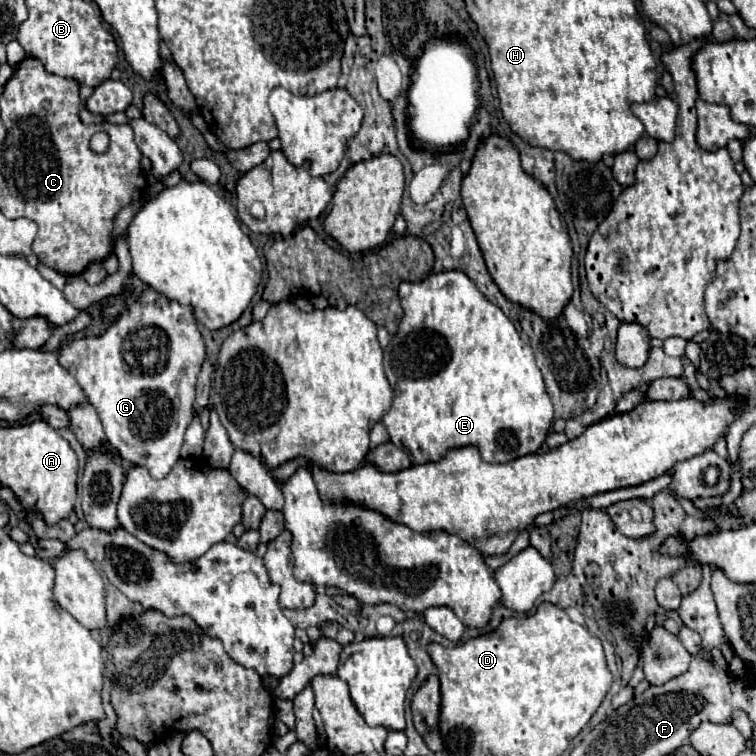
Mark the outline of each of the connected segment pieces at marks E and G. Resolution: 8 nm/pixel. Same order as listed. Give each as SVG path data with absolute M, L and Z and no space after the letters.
M451 270L451 272L439 272L439 274L431 274L421 282L401 282L399 284L399 300L401 300L401 308L403 308L403 318L399 324L397 334L391 338L389 346L383 350L383 366L385 366L385 374L387 380L395 392L393 398L393 406L391 410L383 416L383 424L391 436L391 442L403 450L407 450L411 454L413 464L425 464L425 462L437 462L441 460L449 450L453 448L463 448L463 446L475 446L481 452L481 458L485 462L511 462L515 458L521 458L525 454L533 454L543 440L547 438L547 434L551 432L553 426L553 404L551 398L545 390L543 378L539 368L535 366L535 356L533 350L529 348L529 344L525 344L519 336L519 332L515 330L513 322L501 312L501 308L497 308L495 304L491 304L479 290L477 286L469 280L469 276L465 276L461 270Z
M145 286L137 302L101 336L77 338L59 346L59 364L75 376L89 404L97 410L109 444L117 448L123 460L145 466L153 478L165 478L179 460L183 434L193 418L195 382L203 360L205 342L197 328L193 308L165 298L151 286Z

